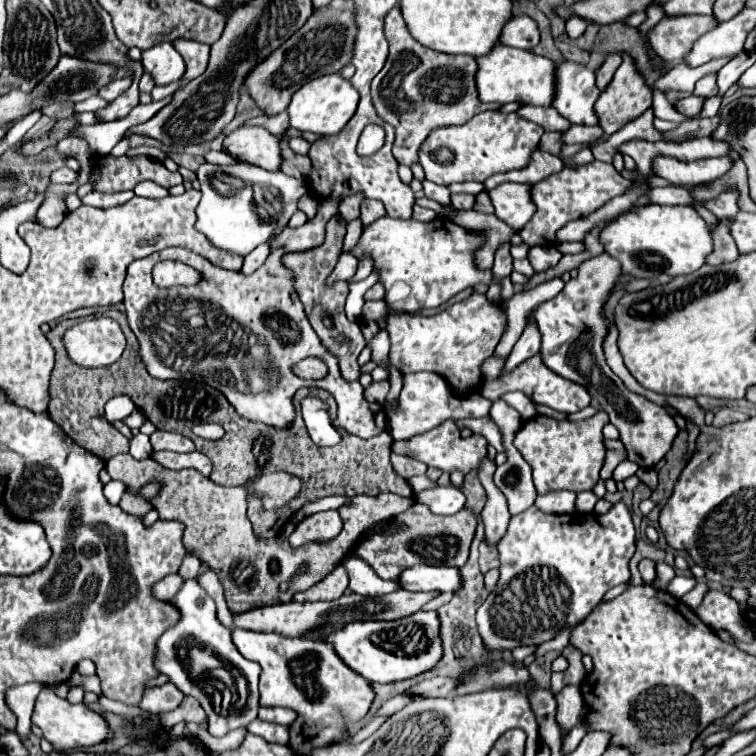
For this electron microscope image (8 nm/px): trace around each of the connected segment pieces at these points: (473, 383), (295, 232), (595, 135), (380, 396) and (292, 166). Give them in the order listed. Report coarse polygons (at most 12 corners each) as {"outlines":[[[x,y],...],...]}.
{"outlines":[[[485,294],[427,318],[393,314],[389,358],[429,370],[457,396],[481,364],[505,326]],[[323,198],[317,216],[285,228],[273,248],[305,252],[323,244],[325,224],[337,206]],[[571,126],[565,144],[591,144],[603,138],[599,126]],[[388,380],[372,382],[364,390],[370,403],[383,404],[390,383]],[[281,140],[283,164],[279,170],[305,180],[311,172],[309,156],[295,154],[287,140]]]}

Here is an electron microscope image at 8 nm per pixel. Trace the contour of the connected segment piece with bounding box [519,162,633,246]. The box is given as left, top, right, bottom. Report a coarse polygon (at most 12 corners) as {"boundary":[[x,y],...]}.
{"boundary":[[613,164],[563,168],[535,186],[529,246],[633,188]]}

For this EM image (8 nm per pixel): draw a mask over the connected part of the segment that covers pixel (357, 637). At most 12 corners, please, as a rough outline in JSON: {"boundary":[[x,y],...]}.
{"boundary":[[435,612],[357,620],[323,640],[367,682],[433,668]]}

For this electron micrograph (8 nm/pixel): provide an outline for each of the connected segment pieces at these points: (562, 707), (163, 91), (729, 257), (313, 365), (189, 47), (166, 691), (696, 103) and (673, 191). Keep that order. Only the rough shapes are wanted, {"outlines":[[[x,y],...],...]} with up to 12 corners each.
{"outlines":[[[569,684],[555,694],[557,724],[571,732],[583,710],[579,686]],[[181,82],[155,86],[151,90],[153,100],[163,100],[173,94]],[[719,222],[713,232],[715,250],[707,264],[727,264],[737,260],[735,242],[729,224]],[[307,356],[293,366],[299,378],[325,378],[327,364]],[[175,40],[183,60],[187,62],[185,82],[205,72],[209,46]],[[173,684],[145,690],[139,706],[153,714],[175,710],[183,694]],[[687,96],[675,102],[677,112],[697,116],[703,108],[703,98]],[[653,188],[649,198],[655,204],[689,204],[693,196],[683,188]]]}

